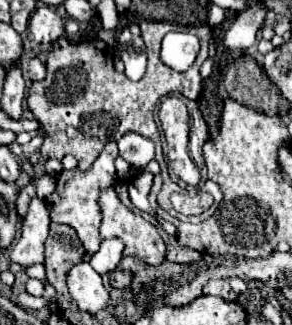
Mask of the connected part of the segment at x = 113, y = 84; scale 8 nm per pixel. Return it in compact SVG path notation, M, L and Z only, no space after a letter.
M142 20L139 27L147 53L147 68L143 79L131 81L125 75L115 73L114 54L103 41L95 39L71 43L67 47L61 47L49 53L47 77L31 85L27 95L27 105L33 111L35 119L41 123L41 127L47 131L47 137L41 147L41 155L45 159L51 159L51 157L63 159L67 153L71 153L77 157L81 171L85 171L97 159L99 151L105 147L107 141L117 141L121 135L129 131L135 131L151 139L157 145L155 159L159 161L161 175L163 175L163 187L157 201L167 213L179 219L187 219L181 213L177 213L173 205L169 203L169 193L171 193L169 183L173 181L163 161L159 131L155 129L155 121L153 121L153 107L163 95L169 95L169 93L183 93L189 99L197 99L203 85L199 69L203 61L209 57L211 27L205 24L190 28L190 32L200 40L200 51L193 63L193 69L189 69L187 73L175 73L159 59L161 39L165 33L175 29L173 23Z

